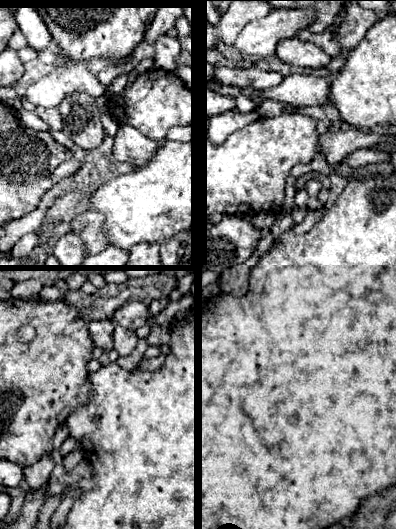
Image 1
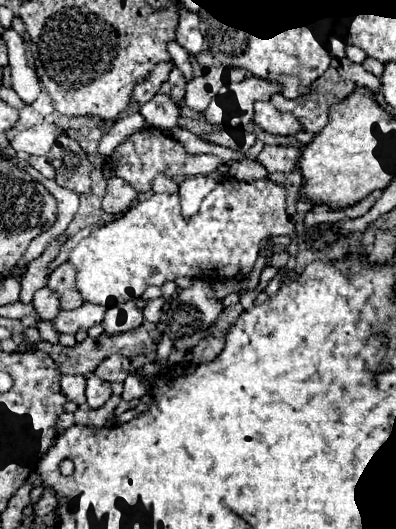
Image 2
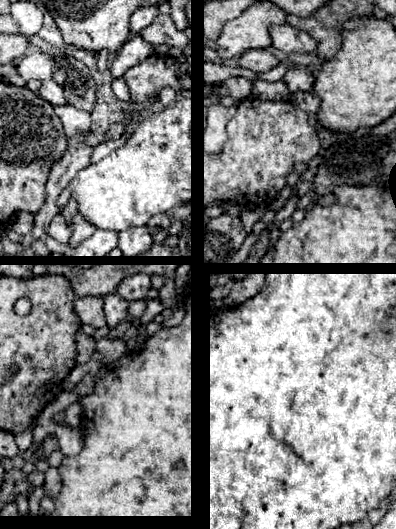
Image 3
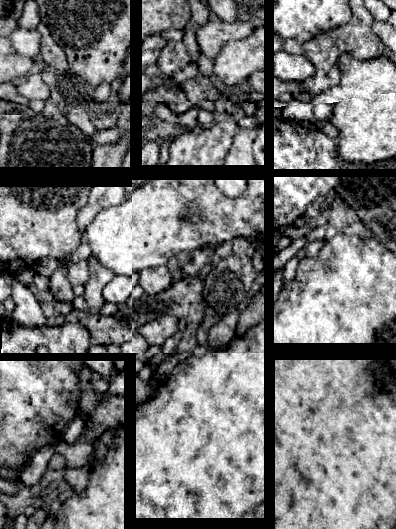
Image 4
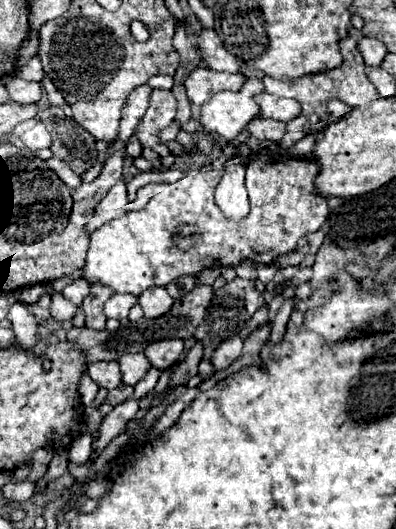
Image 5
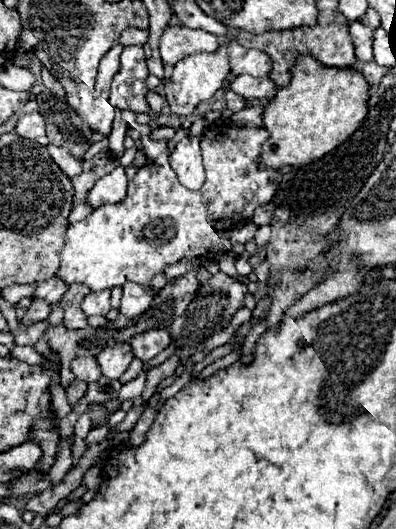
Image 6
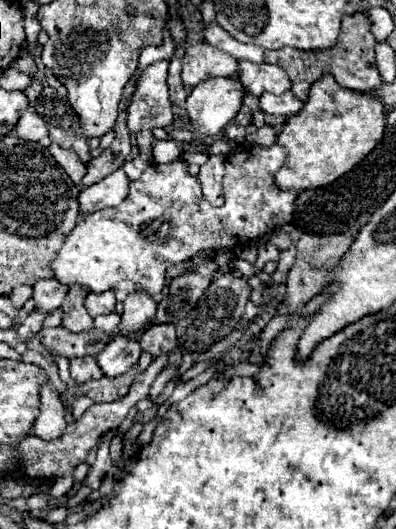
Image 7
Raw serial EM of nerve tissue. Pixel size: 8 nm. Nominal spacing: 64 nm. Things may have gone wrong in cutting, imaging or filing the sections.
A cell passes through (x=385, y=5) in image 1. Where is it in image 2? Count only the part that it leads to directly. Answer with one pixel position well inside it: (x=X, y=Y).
(x=349, y=70)

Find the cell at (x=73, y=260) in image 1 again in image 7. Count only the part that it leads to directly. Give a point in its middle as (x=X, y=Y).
(x=48, y=294)

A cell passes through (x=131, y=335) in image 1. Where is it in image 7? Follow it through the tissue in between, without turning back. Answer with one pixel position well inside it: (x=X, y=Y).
(x=115, y=360)

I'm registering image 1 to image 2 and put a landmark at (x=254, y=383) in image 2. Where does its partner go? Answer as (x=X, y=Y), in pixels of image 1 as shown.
(x=283, y=315)

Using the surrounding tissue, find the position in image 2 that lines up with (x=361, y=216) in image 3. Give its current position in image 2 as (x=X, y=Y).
(x=332, y=298)

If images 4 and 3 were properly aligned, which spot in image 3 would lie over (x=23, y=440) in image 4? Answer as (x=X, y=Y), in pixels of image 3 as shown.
(x=13, y=396)

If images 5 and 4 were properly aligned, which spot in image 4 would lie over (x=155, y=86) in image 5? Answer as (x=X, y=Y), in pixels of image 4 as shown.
(x=163, y=38)

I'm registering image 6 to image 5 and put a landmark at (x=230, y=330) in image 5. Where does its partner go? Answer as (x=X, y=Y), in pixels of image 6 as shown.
(x=212, y=322)

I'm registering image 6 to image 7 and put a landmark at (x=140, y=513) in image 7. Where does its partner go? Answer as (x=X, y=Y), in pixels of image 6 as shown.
(x=130, y=514)

